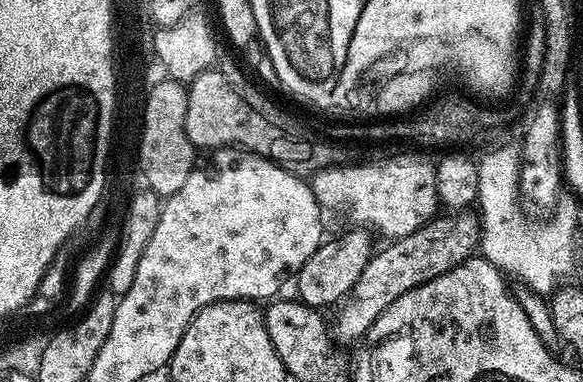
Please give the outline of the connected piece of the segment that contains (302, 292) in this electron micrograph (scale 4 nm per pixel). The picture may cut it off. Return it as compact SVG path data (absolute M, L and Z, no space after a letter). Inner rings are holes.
M363 227L348 228L348 233L340 237L324 240L323 244L305 259L305 263L297 271L299 277L295 281L295 289L298 300L310 309L326 310L326 305L338 306L351 292L353 283L357 283L361 271L365 271L365 263L369 263L373 246L371 246L372 234ZM371 236L371 237L370 237Z

